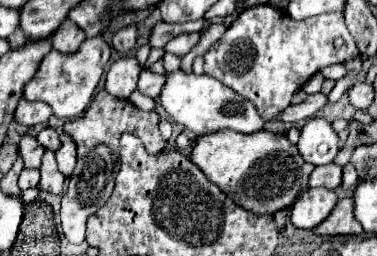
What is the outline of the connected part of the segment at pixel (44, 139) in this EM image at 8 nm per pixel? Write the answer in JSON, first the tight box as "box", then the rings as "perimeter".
{"box":[37,128,59,150],"perimeter":[[[43,128],[39,134],[37,134],[37,142],[45,148],[45,150],[57,150],[59,148],[59,134],[53,130],[53,128]]]}

